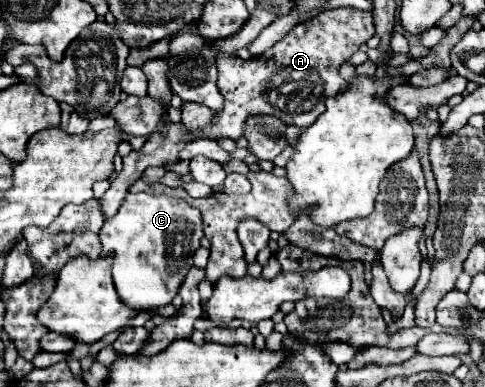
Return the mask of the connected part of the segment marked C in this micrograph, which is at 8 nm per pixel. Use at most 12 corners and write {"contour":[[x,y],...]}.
{"contour":[[127,193],[99,231],[113,283],[139,313],[175,299],[201,213]]}

